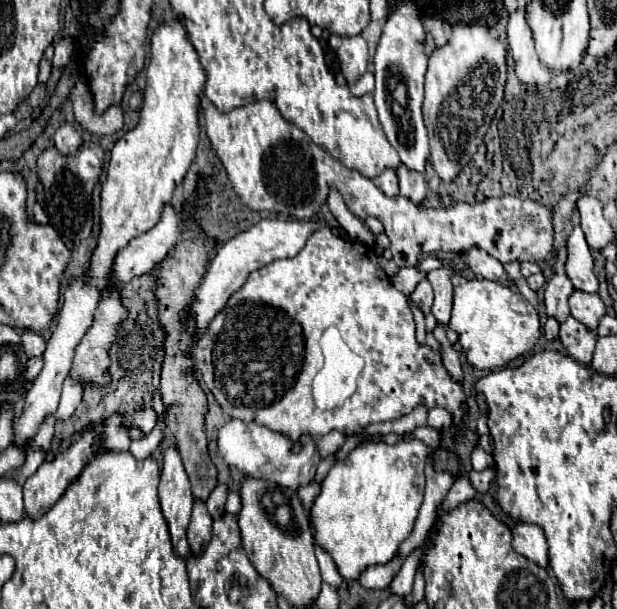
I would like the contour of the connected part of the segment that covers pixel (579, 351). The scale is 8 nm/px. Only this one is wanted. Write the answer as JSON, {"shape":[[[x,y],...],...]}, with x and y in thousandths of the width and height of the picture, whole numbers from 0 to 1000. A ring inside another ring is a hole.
{"shape":[[[927,519],[908,532],[908,562],[921,575],[921,581],[940,598],[959,594],[959,578],[966,565],[966,552],[953,545],[947,532],[930,525]]]}

